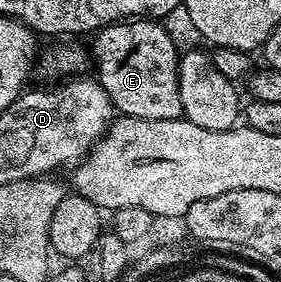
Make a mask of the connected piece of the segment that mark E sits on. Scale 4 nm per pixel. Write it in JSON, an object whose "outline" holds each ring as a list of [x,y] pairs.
{"outline":[[[125,20],[111,26],[101,26],[91,39],[90,58],[96,62],[95,77],[101,88],[110,96],[113,107],[121,115],[142,120],[174,120],[183,115],[182,92],[178,92],[178,72],[180,59],[176,42],[168,35],[168,30],[156,20]]]}

